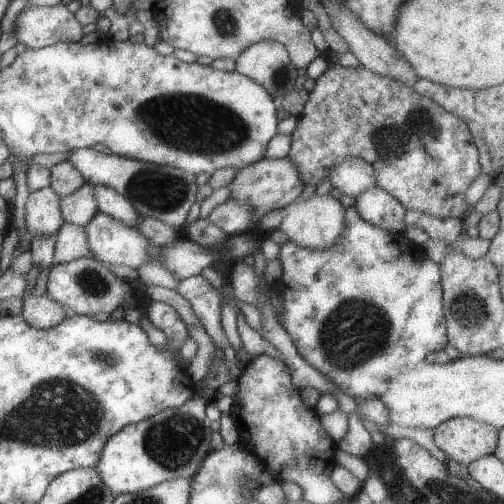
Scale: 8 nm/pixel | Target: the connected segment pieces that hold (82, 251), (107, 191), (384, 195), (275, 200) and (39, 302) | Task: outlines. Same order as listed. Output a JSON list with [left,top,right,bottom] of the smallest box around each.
[[54,223,92,264],[91,185,142,227],[355,185,407,235],[228,157,305,220],[22,293,70,329]]

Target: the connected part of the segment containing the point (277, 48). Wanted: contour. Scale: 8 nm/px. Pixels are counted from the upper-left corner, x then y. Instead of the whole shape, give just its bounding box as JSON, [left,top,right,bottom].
[236,39,298,102]

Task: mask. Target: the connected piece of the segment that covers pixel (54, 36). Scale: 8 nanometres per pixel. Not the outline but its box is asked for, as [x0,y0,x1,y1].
[15,3,83,49]

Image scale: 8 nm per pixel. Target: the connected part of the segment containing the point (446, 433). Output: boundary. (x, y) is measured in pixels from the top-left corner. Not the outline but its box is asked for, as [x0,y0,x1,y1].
[434,417,499,464]

